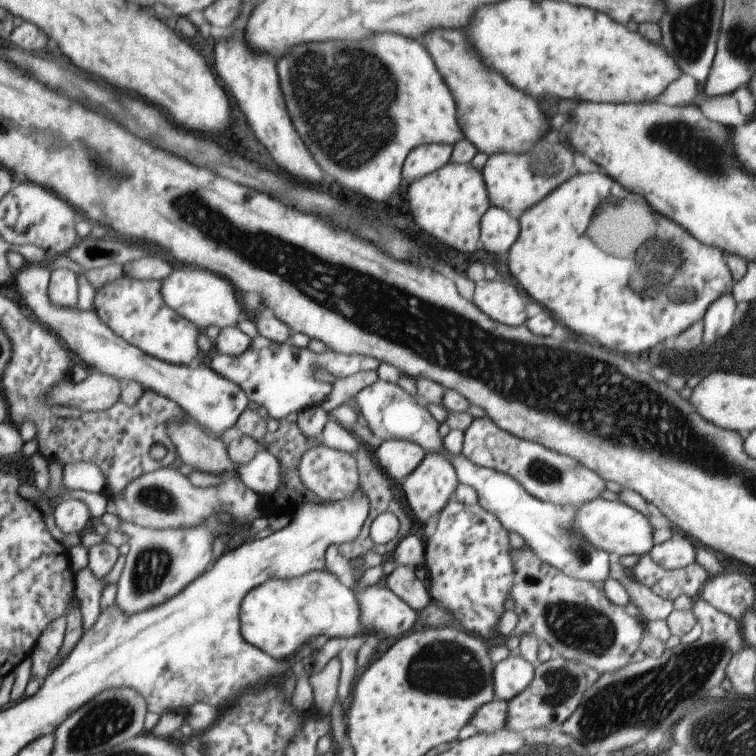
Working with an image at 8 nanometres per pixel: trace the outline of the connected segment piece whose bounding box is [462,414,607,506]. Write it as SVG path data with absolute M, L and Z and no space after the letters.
M486 414L483 418L476 418L470 424L470 427L464 432L463 456L473 464L480 467L487 467L500 473L514 477L523 488L535 498L542 501L550 502L554 505L576 505L580 506L585 502L598 499L606 489L606 480L588 469L586 465L575 460L574 457L564 453L555 452L554 449L548 449L546 446L536 443L535 441L520 439L513 436L499 425L496 425Z

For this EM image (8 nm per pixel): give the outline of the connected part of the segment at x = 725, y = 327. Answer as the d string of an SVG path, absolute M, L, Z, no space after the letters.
M723 295L709 308L702 323L704 324L704 344L712 344L718 336L724 336L734 326L737 303L732 295Z

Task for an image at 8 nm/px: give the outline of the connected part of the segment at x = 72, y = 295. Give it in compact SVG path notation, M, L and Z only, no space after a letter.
M60 268L53 272L49 292L53 304L58 307L62 309L80 308L81 276L70 268Z

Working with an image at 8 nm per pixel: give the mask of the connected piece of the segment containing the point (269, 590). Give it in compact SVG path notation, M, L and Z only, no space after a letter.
M326 570L294 579L273 579L256 588L243 606L243 634L248 643L264 653L286 660L298 655L302 646L317 636L364 639L369 636L369 630L363 625L361 604L355 592Z

